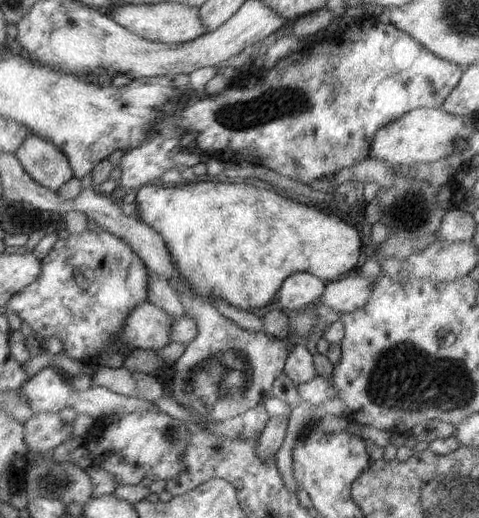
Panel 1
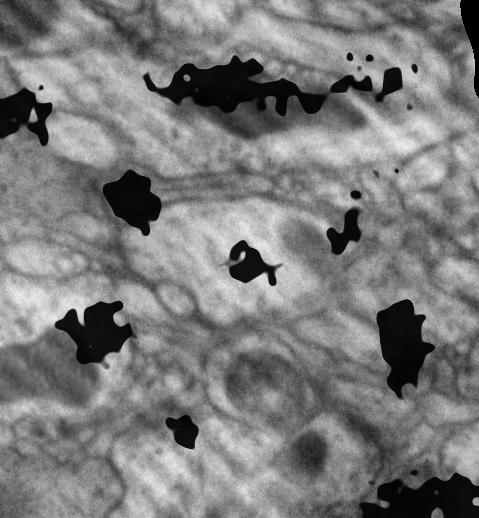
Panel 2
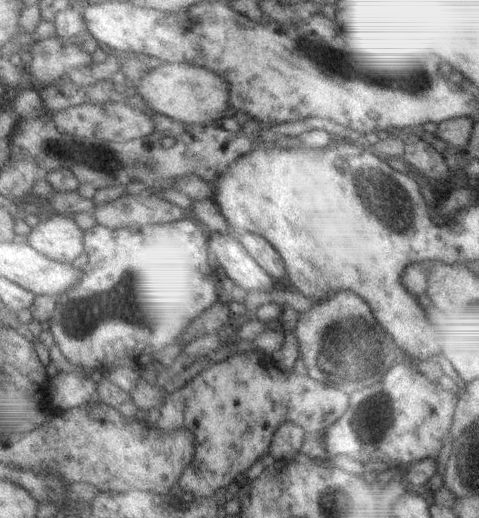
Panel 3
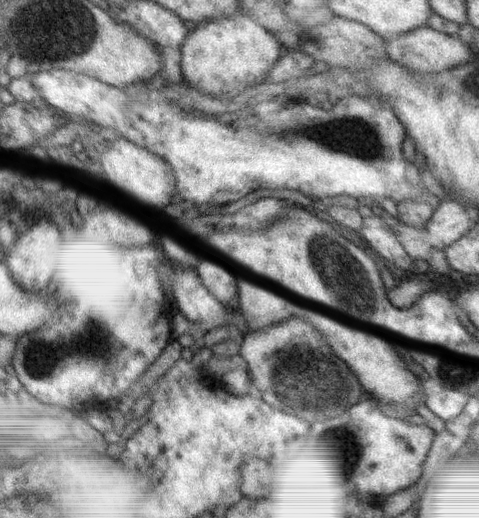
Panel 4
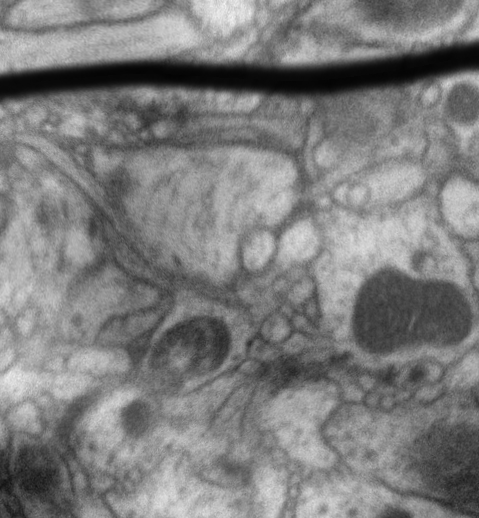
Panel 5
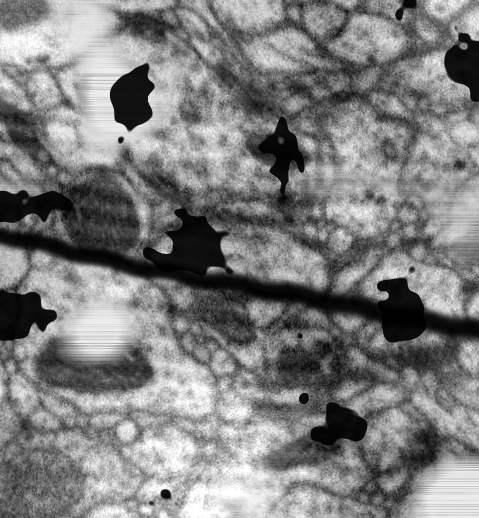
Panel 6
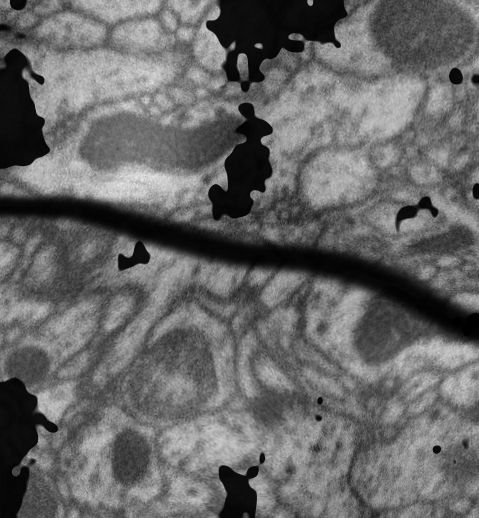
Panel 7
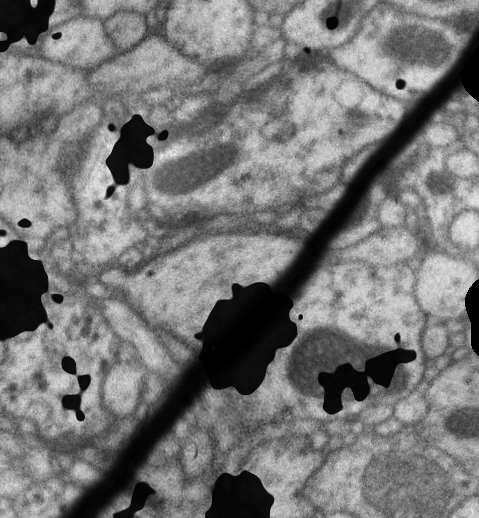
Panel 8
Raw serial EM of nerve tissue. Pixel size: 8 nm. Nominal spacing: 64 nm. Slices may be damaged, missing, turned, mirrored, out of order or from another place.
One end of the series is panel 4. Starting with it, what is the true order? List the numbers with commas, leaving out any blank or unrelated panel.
4, 3, 7, 2, 5, 1, 8, 6

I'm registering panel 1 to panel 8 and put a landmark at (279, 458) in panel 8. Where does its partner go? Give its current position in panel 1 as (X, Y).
(334, 453)

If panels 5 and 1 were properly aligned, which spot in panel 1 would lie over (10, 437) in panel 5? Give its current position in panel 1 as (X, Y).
(28, 447)

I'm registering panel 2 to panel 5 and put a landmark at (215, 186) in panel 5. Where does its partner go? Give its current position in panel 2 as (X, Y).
(201, 234)

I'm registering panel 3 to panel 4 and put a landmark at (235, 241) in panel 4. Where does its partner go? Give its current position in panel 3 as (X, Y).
(289, 164)

